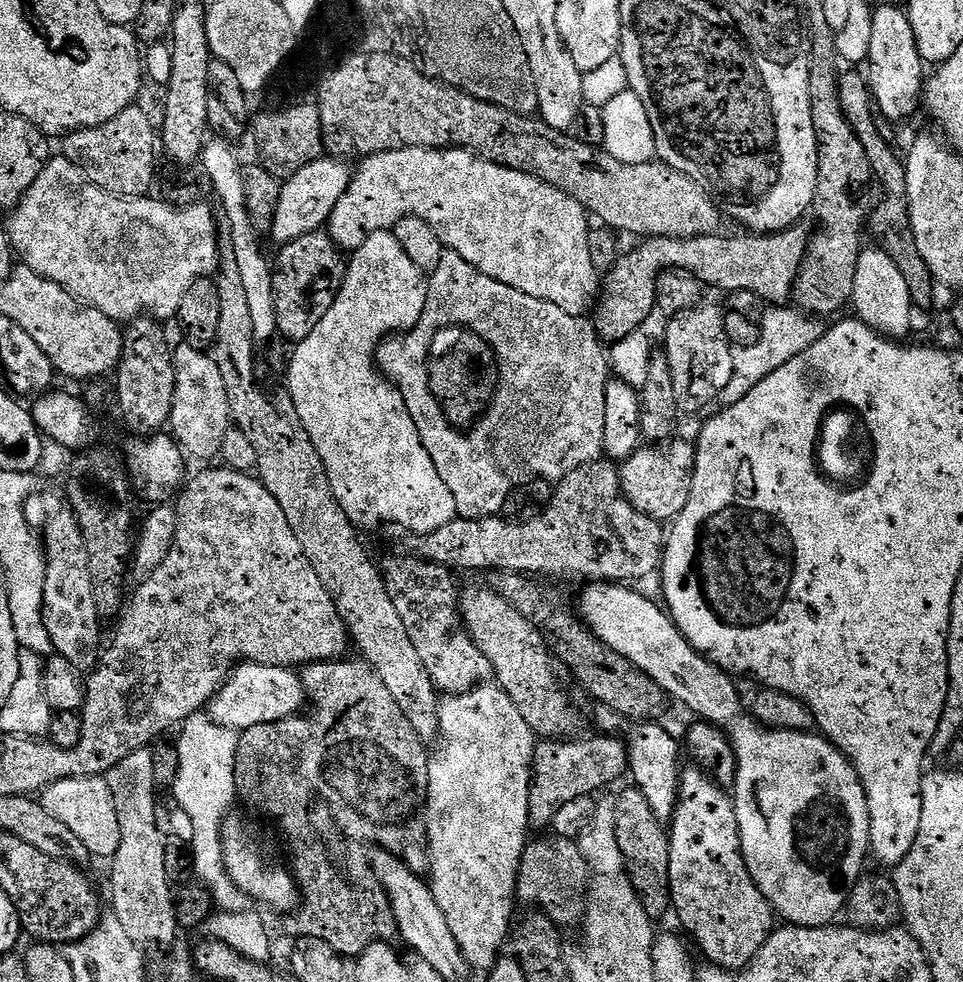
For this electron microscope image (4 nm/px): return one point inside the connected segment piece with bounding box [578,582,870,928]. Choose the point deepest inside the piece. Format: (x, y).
(804, 820)

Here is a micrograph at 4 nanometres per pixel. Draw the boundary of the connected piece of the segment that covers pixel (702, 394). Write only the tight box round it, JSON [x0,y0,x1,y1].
[663,302,734,413]

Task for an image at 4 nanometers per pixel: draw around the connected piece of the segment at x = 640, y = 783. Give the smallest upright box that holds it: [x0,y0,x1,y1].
[626,722,682,822]

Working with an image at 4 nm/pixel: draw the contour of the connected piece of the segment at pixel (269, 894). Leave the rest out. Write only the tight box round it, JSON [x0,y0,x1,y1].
[222,814,298,914]

